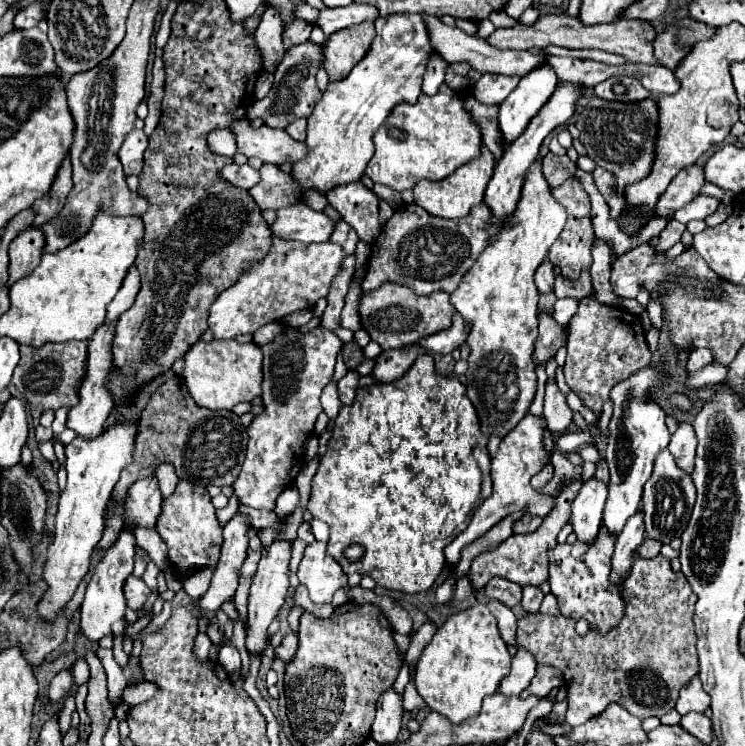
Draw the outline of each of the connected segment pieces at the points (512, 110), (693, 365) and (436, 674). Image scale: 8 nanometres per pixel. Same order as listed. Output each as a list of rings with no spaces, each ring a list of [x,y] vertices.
[[[540,66],[538,70],[532,70],[520,78],[520,84],[498,110],[498,128],[504,146],[512,144],[526,130],[528,122],[552,96],[556,84],[558,80],[554,78],[554,70],[550,70],[550,66]]]
[[[698,348],[698,350],[692,350],[690,352],[690,358],[688,358],[688,370],[690,372],[696,372],[700,368],[704,368],[708,362],[712,360],[712,350],[706,350],[706,348]]]
[[[476,604],[464,612],[450,616],[432,636],[416,666],[416,690],[430,710],[458,724],[474,718],[484,696],[498,690],[500,680],[510,674],[510,652],[498,634],[494,616],[486,604]]]

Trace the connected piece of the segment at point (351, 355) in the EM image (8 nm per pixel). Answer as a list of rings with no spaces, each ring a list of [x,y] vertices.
[[[348,342],[348,344],[344,344],[344,348],[342,348],[342,360],[344,360],[344,364],[346,364],[350,370],[356,368],[356,366],[364,360],[362,348],[360,348],[356,342]]]

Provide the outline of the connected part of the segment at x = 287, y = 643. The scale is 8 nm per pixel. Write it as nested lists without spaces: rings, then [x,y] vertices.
[[[290,632],[290,634],[284,636],[282,644],[280,644],[278,648],[274,648],[274,652],[276,652],[276,656],[278,656],[282,662],[290,662],[290,656],[296,654],[296,648],[298,648],[298,638],[296,638],[294,632]]]

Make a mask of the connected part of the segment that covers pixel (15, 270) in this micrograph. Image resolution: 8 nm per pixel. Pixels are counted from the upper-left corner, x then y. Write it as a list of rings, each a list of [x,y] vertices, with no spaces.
[[[30,228],[18,234],[18,238],[10,244],[10,264],[8,264],[8,284],[12,286],[14,280],[24,278],[34,270],[34,266],[40,264],[44,254],[44,232],[40,228]]]

